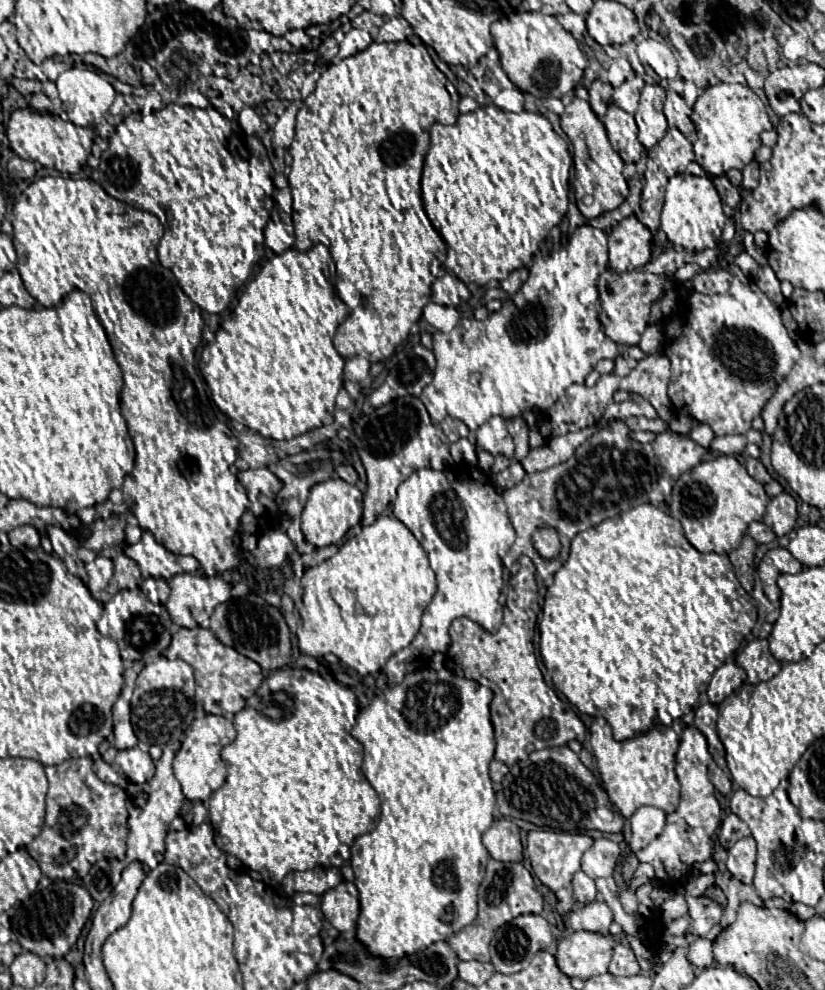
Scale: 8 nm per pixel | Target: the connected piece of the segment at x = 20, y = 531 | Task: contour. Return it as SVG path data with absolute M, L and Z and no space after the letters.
M18 526L12 532L8 532L8 538L14 548L38 548L40 546L40 532L34 526Z

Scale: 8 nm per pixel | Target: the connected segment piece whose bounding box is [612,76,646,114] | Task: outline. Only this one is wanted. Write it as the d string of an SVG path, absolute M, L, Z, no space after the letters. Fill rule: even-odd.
M634 76L632 80L626 80L620 88L614 90L614 96L612 96L612 102L616 106L620 106L622 110L634 114L636 108L638 108L638 100L640 100L640 94L642 94L642 88L644 88L644 80L642 76Z

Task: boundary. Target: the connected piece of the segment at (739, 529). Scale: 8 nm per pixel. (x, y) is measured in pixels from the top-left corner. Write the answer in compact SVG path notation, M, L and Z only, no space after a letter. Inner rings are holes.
M734 456L704 460L690 472L682 474L672 488L670 514L680 520L686 538L698 552L728 554L742 544L748 524L762 520L770 502L764 486L756 482Z

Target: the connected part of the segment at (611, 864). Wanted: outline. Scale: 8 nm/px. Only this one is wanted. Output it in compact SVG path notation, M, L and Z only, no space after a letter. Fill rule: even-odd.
M600 838L592 844L592 848L582 856L582 870L590 878L612 876L620 858L620 846L608 838Z

